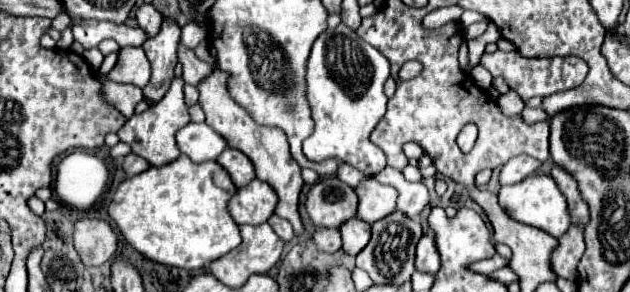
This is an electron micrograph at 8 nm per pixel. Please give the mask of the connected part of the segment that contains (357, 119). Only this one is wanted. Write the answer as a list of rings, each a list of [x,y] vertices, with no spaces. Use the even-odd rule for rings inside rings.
[[[339,23],[335,29],[325,29],[313,43],[311,57],[307,63],[307,99],[313,107],[315,133],[303,143],[305,157],[317,163],[331,157],[345,159],[345,163],[357,167],[359,171],[367,175],[377,175],[385,167],[385,153],[371,143],[369,135],[387,109],[387,97],[383,91],[387,77],[389,77],[389,61],[373,45],[359,39],[351,27]]]

